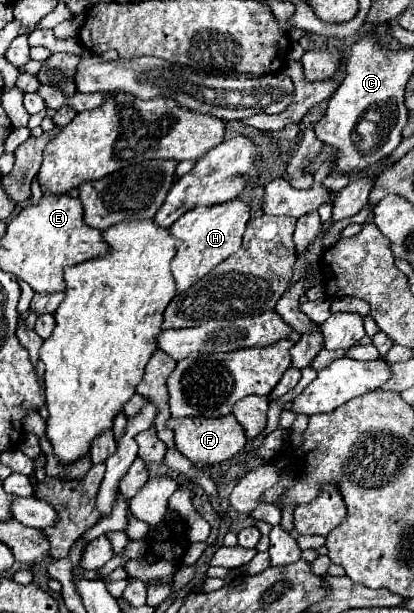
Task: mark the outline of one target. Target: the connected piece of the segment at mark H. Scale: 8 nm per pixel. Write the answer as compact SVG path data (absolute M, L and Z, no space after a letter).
M233 199L229 203L221 203L221 205L213 205L213 207L195 207L189 213L181 215L169 227L169 231L173 231L175 237L181 241L177 253L171 261L171 273L177 283L177 293L183 293L189 287L193 287L195 281L203 279L215 265L219 265L229 255L239 251L247 221L249 221L247 203L241 199Z

